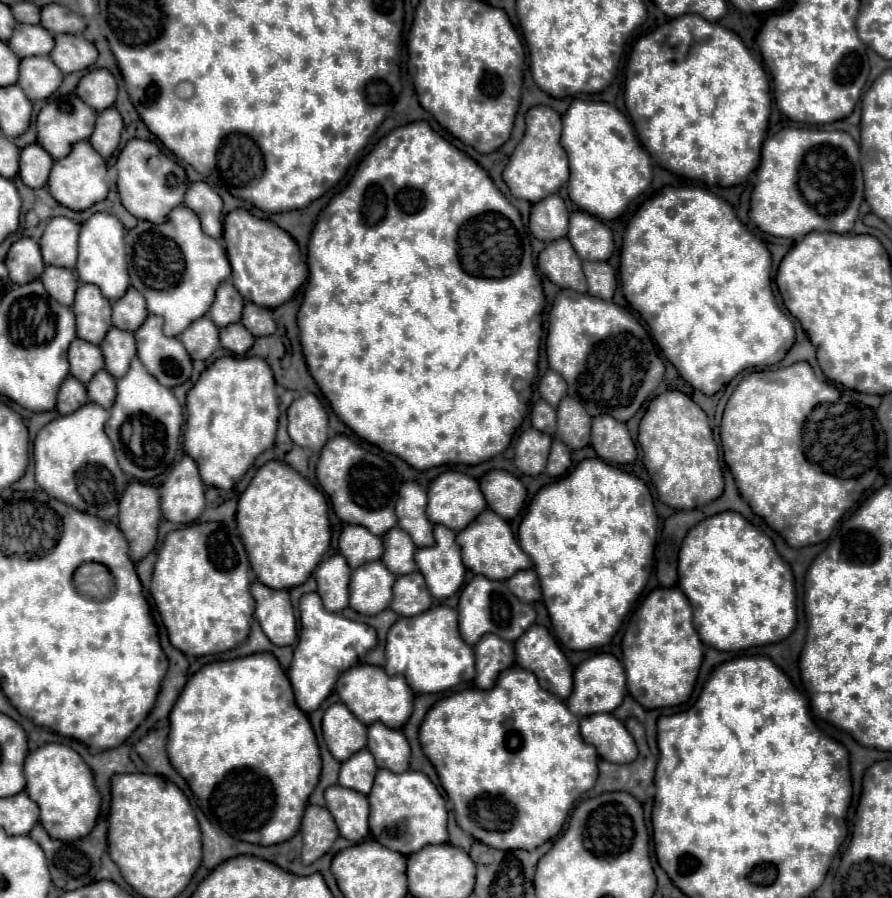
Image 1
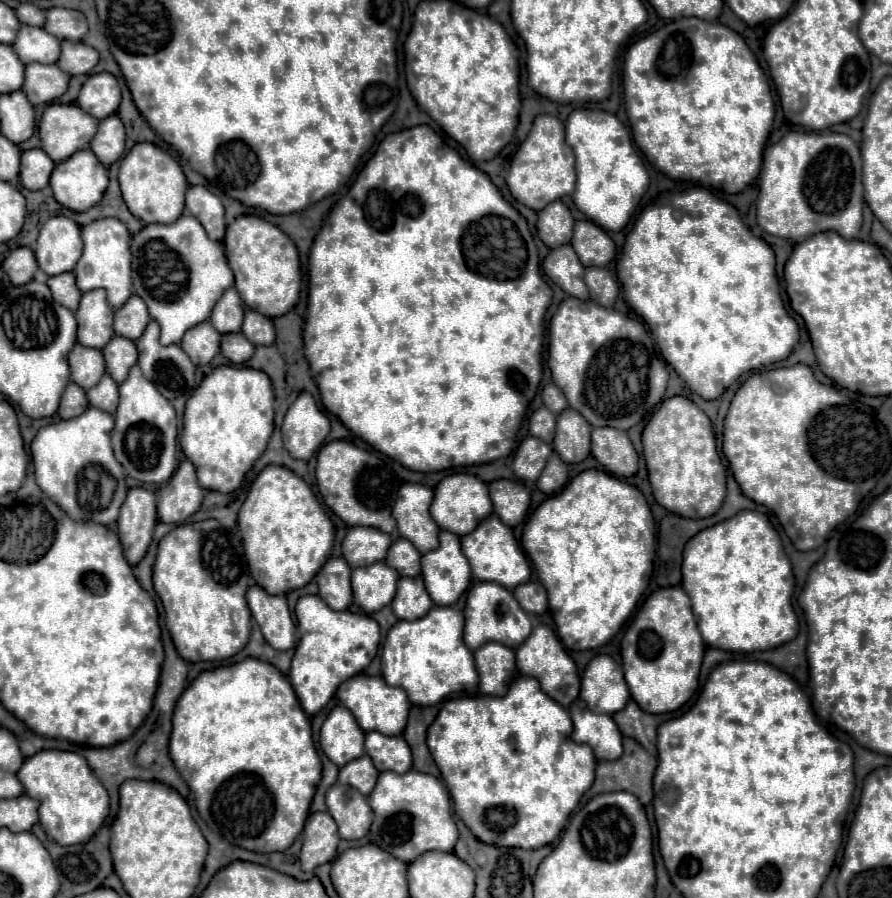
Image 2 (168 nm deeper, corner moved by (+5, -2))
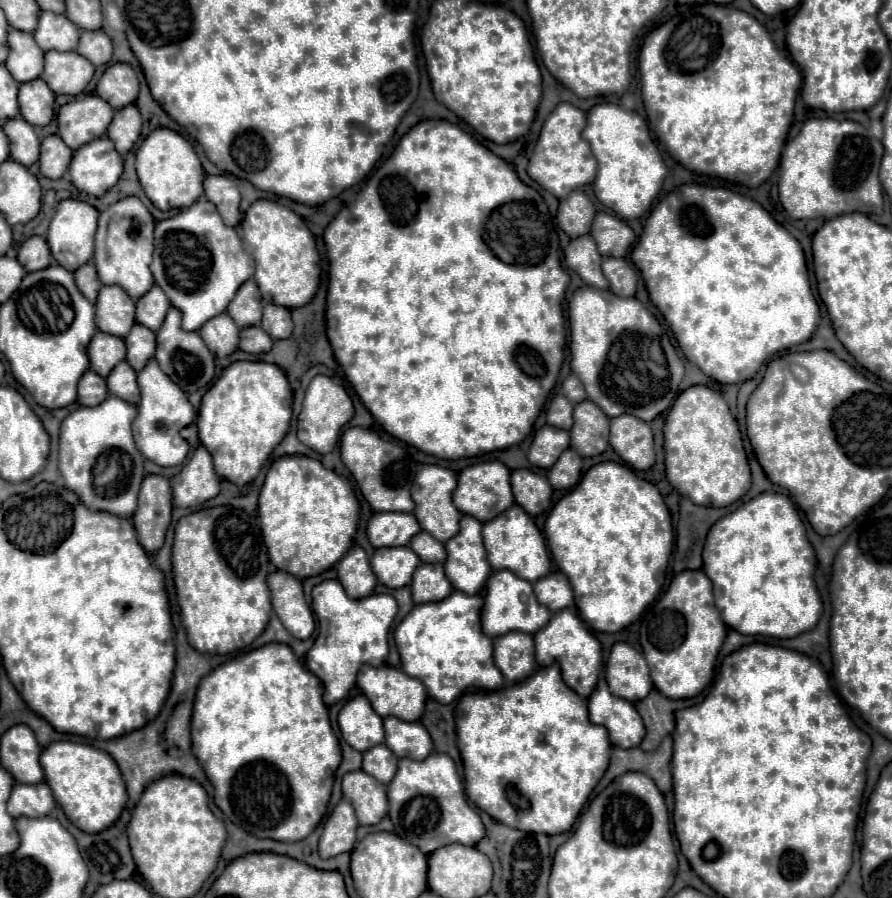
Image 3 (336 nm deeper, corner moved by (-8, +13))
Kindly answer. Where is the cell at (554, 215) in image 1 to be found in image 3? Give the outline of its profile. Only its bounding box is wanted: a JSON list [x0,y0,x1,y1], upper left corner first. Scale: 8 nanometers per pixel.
[556,191,596,237]

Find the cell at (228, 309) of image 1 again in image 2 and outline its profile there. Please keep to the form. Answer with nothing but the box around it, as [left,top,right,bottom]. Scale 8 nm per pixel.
[211,288,245,334]

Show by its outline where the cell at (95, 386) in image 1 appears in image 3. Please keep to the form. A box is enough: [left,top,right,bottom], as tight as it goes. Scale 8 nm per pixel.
[106,361,140,403]

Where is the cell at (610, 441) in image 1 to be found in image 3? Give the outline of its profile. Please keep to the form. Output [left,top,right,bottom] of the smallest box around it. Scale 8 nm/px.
[610,417,656,469]

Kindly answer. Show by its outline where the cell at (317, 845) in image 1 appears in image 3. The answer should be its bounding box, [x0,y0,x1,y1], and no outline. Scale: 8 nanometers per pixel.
[318,799,356,859]

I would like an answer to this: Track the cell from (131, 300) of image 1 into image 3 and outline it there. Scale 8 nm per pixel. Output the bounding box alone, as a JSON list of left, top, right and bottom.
[136,285,170,331]

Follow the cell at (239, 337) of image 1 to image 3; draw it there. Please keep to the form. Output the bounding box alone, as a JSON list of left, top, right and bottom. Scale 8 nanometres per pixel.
[240,325,272,353]

